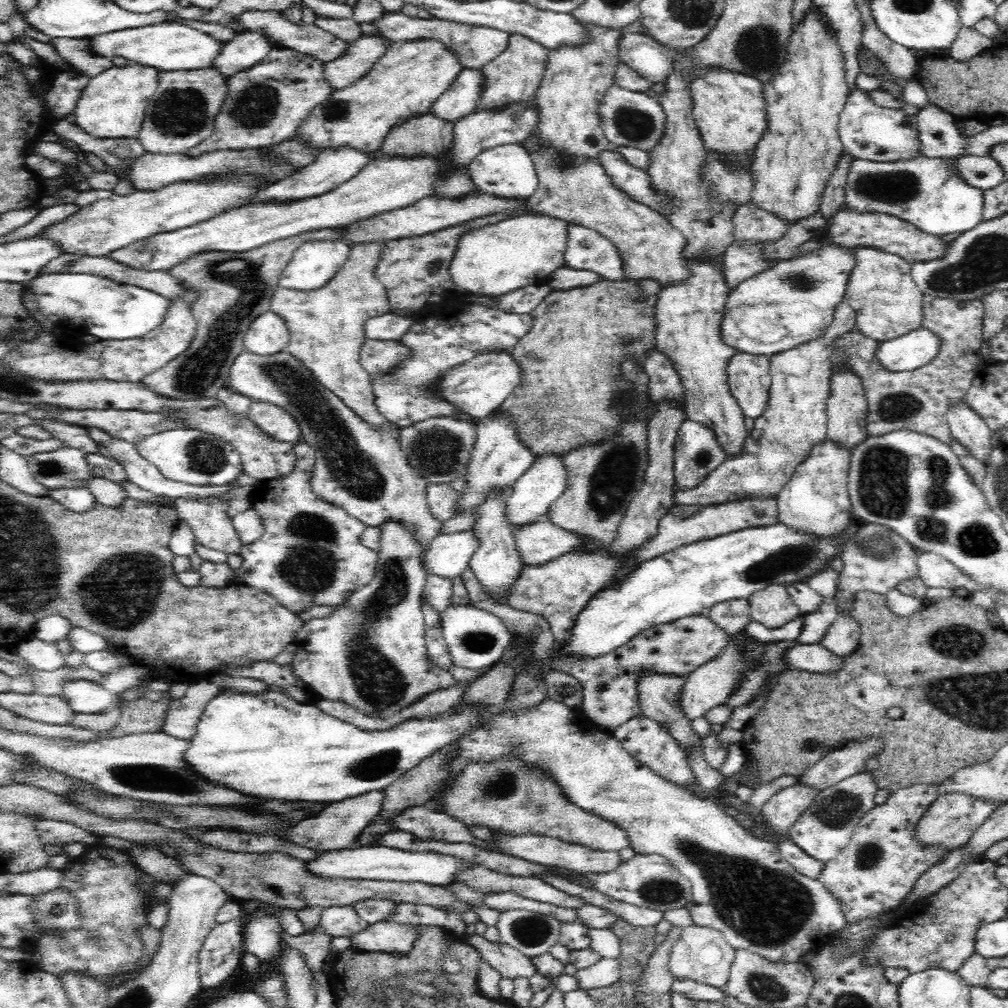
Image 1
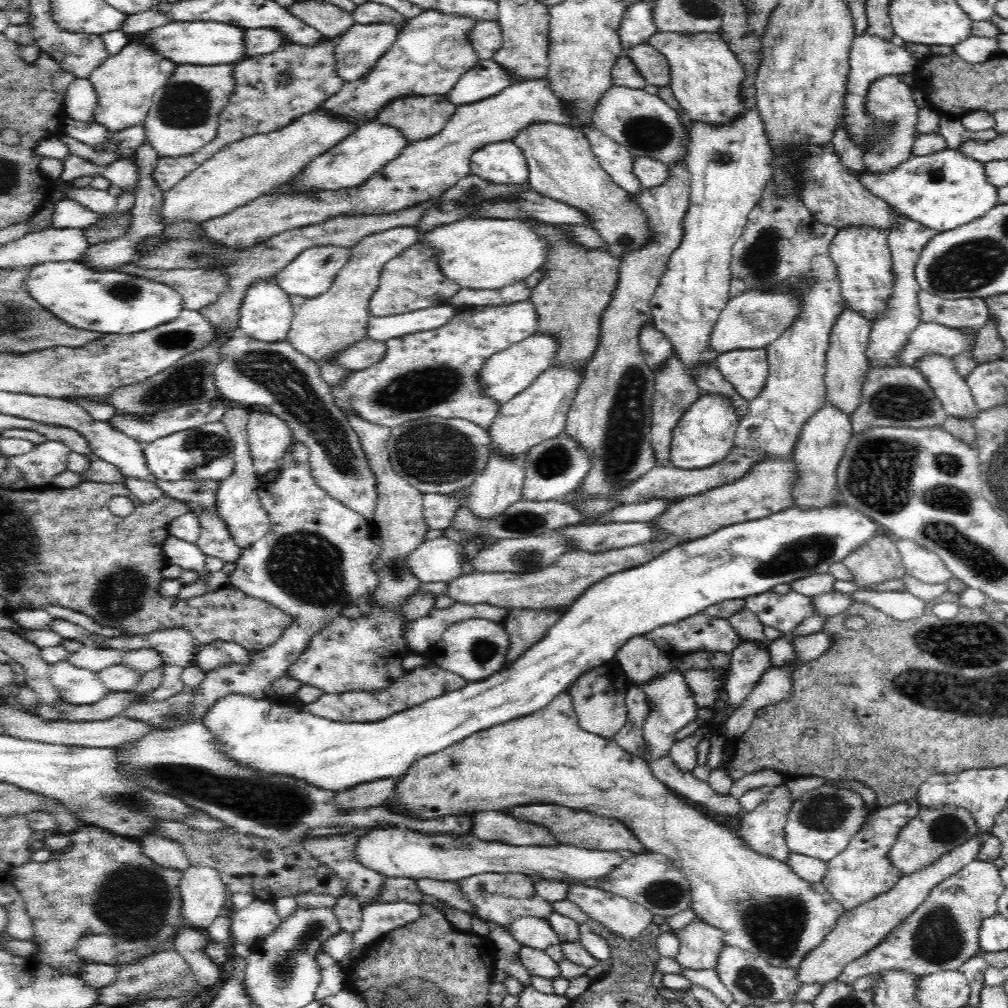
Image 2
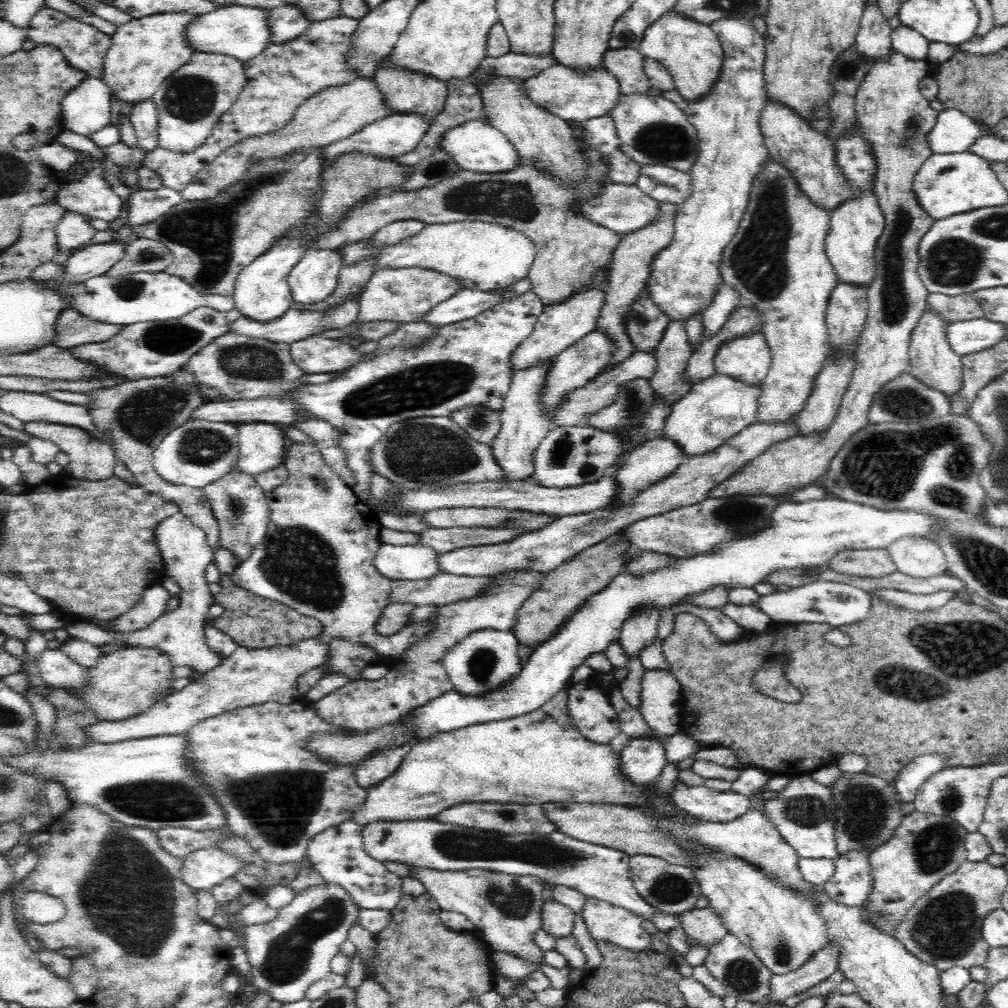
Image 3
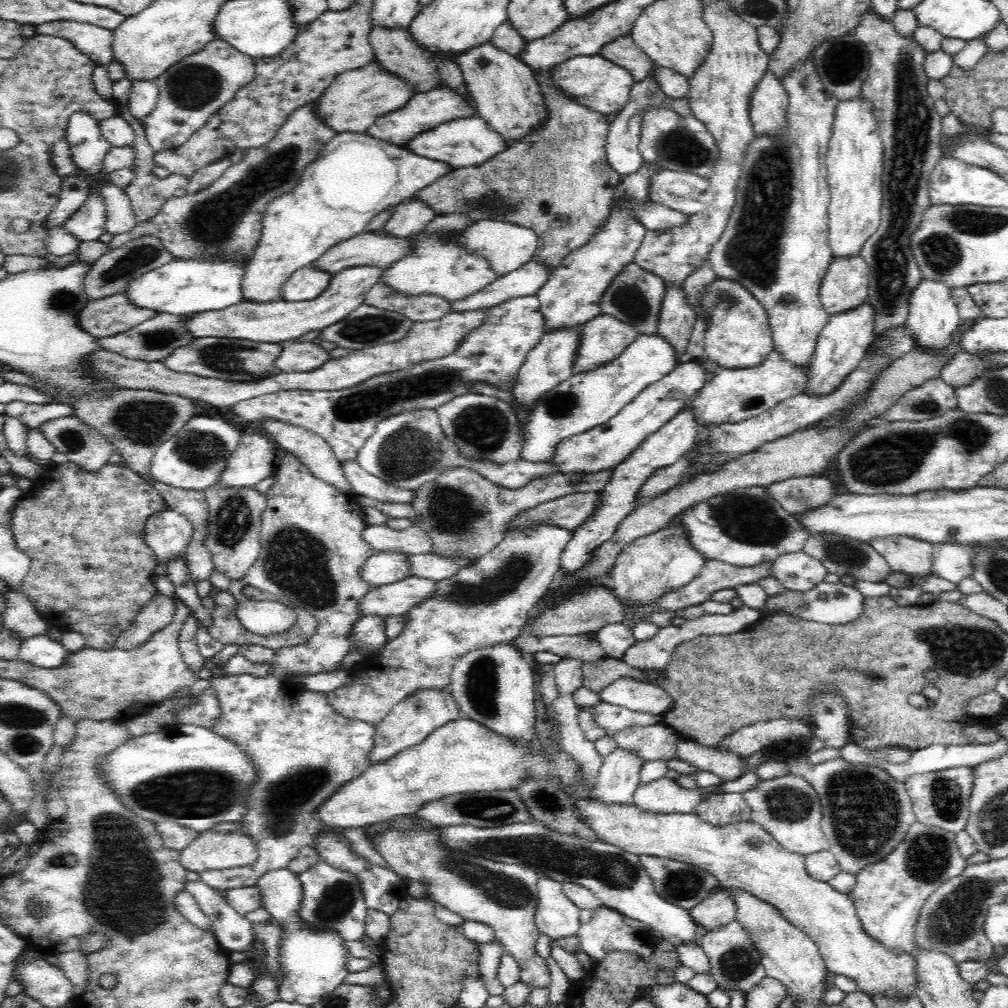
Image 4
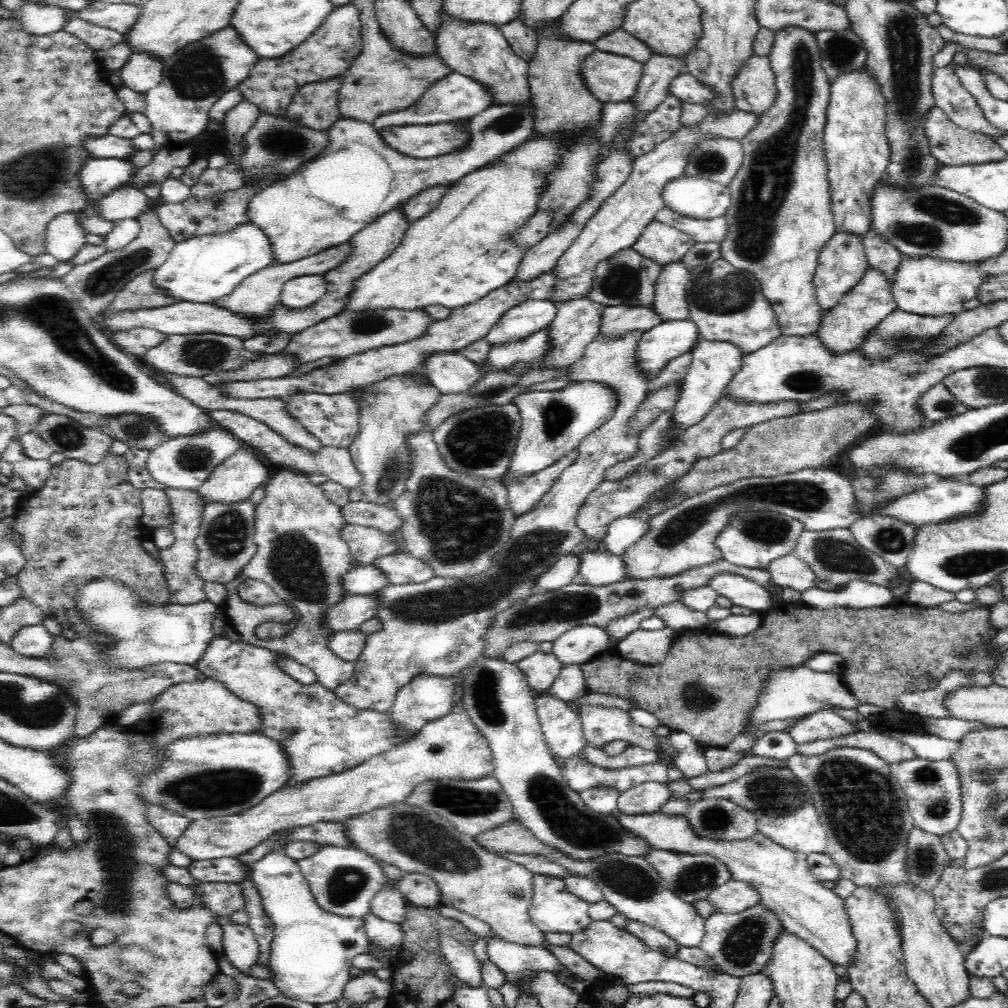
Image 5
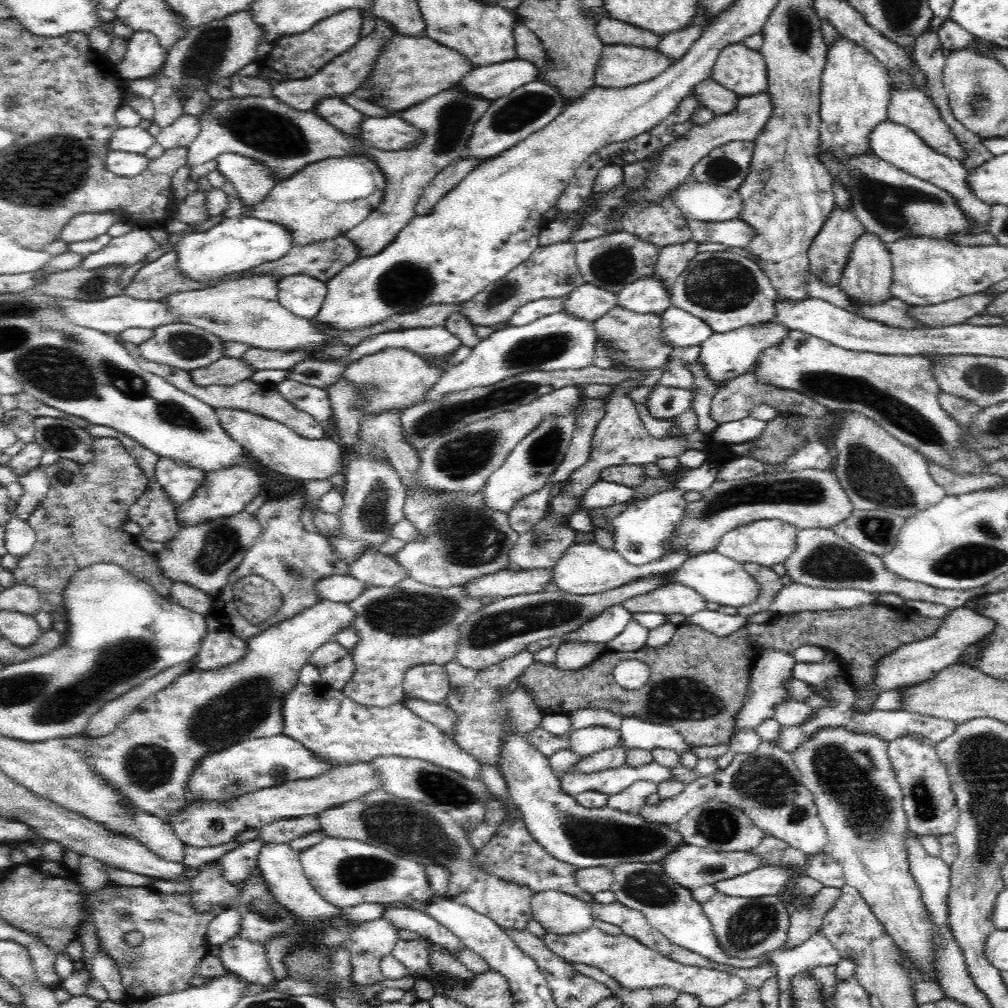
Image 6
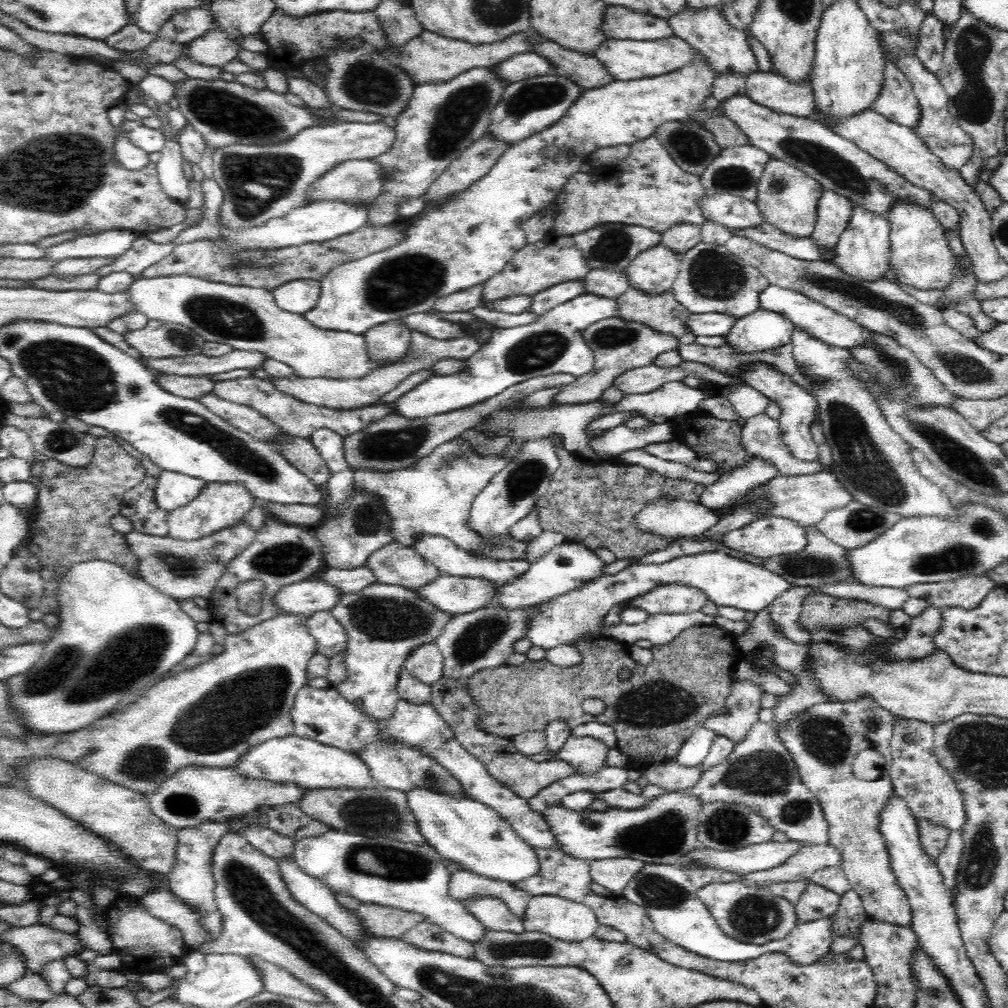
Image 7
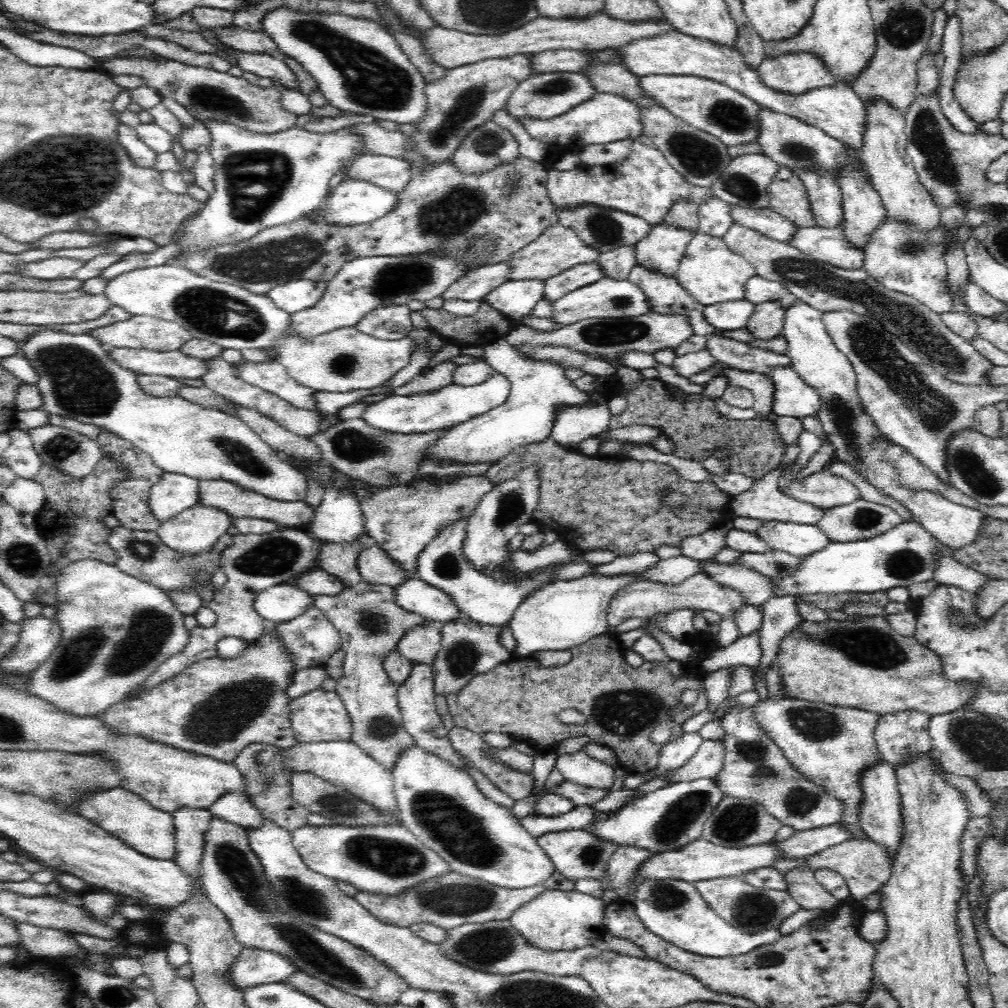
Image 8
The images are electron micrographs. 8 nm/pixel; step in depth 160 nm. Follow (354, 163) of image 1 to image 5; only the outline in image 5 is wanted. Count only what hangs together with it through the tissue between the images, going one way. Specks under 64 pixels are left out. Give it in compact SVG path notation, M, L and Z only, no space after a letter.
M451 71L448 76L438 80L438 82L434 82L430 87L427 92L424 92L424 97L416 104L412 104L412 106L404 108L404 110L389 112L376 118L373 122L376 130L379 132L380 129L396 125L429 125L455 122L458 119L470 120L486 107L492 105L493 96L491 96L491 92L484 89L484 86L481 86L480 81L456 71Z

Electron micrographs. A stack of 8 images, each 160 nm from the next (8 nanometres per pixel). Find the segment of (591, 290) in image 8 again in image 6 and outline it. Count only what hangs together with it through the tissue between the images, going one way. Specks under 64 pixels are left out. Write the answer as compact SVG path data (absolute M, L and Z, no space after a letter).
M565 310L548 314L526 324L511 326L494 331L485 340L474 346L470 356L461 364L453 365L443 372L442 377L427 390L423 400L434 402L444 398L444 394L492 386L508 378L526 373L527 371L564 371L584 369L593 365L597 335L595 322L579 318Z

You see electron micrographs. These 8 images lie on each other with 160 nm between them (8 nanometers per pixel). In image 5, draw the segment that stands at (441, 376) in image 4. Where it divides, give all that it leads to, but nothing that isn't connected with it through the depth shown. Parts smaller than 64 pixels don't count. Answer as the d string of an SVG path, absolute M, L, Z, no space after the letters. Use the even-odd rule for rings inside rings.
M531 299L508 310L484 338L490 344L524 340L538 330L549 328L557 315L557 305L548 299ZM307 392L306 394L290 394L284 398L286 411L294 416L315 438L326 447L349 448L358 436L360 430L359 398L363 394L346 392L342 394L320 394Z

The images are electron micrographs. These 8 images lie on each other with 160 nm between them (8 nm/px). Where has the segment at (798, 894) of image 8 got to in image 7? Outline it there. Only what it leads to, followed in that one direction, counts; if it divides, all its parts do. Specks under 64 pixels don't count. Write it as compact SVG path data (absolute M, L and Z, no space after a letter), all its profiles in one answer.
M807 880L807 885L795 906L799 923L812 923L822 918L834 917L840 907L841 896Z

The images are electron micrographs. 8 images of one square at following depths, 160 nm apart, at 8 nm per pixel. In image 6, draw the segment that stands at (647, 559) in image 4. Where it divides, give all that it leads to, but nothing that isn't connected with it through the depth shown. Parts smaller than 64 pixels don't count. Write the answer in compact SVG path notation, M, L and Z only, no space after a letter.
M804 468L738 480L715 480L698 501L688 503L686 516L668 542L668 550L686 549L688 556L715 551L722 536L755 520L778 519L798 529L832 528L854 510L835 472Z

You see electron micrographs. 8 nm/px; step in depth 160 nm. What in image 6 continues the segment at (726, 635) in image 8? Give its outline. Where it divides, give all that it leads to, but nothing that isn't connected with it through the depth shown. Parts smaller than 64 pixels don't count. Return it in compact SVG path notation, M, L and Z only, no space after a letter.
M670 583L646 594L633 596L621 602L622 608L633 612L657 612L660 614L694 614L704 610L707 600L693 588L680 583Z

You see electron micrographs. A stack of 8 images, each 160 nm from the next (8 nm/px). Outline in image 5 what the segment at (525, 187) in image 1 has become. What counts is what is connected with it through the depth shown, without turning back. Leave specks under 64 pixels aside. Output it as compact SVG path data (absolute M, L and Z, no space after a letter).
M454 122L436 123L429 125L409 124L389 126L379 130L379 135L388 146L404 156L428 159L451 153L462 148L469 139L469 125L456 126Z

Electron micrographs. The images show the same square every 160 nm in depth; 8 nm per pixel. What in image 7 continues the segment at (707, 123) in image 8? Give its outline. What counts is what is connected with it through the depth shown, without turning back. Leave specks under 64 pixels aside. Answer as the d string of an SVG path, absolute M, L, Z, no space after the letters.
M698 50L698 58L680 70L636 80L616 80L608 86L582 90L580 99L560 120L506 149L484 178L478 179L464 192L448 197L444 204L424 208L418 215L406 219L410 226L400 244L333 268L321 280L318 303L304 314L304 319L320 329L364 335L372 328L403 320L408 315L430 313L440 297L485 283L513 259L517 250L527 246L519 224L541 208L552 206L568 177L579 171L591 152L607 146L631 145L648 138L666 121L693 120L702 125L710 116L720 116L719 107L714 111L702 111L704 102L712 95L715 78L718 78L716 72L709 68L708 60Z

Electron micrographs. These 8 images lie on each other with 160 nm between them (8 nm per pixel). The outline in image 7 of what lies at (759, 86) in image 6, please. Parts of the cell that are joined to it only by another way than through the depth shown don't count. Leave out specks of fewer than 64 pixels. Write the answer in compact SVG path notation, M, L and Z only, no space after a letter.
M686 5L679 13L669 16L667 21L674 35L688 41L688 44L703 54L718 78L726 78L730 73L742 73L748 78L760 71L756 55L752 52L748 42L749 32L728 23L720 8L721 6L711 6L694 9Z

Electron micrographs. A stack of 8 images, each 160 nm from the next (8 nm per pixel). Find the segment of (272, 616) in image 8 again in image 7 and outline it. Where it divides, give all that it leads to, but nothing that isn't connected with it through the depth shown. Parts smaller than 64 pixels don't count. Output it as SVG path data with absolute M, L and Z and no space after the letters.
M315 578L284 585L271 598L280 615L329 611L339 600L341 592L331 584Z

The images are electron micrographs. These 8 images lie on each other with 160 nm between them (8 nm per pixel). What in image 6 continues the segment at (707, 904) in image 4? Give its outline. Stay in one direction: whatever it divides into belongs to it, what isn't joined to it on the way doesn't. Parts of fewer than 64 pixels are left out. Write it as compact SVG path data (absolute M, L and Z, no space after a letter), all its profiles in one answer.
M764 865L752 872L721 880L714 885L716 890L730 896L772 896L782 891L792 874L794 874L792 868Z

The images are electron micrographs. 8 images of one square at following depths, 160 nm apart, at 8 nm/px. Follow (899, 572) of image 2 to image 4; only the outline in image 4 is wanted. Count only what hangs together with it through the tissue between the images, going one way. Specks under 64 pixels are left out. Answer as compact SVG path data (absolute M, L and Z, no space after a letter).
M820 533L810 536L803 546L803 551L820 560L828 573L850 576L855 579L868 582L884 581L886 576L892 574L892 568L888 561L872 548L872 545L848 537L842 537L836 533Z

